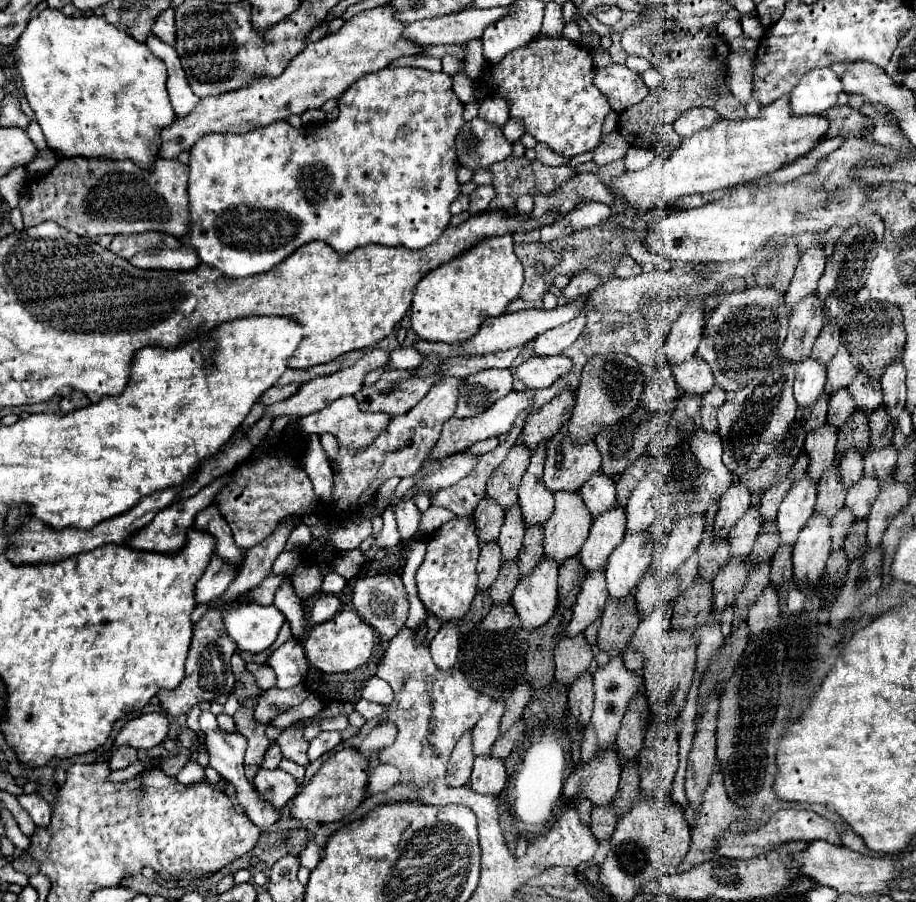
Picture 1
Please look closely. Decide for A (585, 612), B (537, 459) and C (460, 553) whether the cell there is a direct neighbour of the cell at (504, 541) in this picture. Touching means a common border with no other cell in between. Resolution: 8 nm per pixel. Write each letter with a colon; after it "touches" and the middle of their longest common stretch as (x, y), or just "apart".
A: apart
B: touches (522, 516)
C: apart

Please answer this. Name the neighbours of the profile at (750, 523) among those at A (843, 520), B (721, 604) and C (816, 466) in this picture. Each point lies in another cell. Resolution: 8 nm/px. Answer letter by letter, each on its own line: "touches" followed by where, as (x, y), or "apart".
A: apart
B: touches (739, 559)
C: apart

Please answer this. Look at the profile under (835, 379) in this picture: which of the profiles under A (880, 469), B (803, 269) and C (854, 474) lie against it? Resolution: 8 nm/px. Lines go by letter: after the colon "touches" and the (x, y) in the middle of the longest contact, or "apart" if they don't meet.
A: apart
B: apart
C: apart

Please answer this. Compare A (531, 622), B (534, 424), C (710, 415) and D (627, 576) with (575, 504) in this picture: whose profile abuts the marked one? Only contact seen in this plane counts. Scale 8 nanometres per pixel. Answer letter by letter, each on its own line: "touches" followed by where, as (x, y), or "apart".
A: touches (552, 560)
B: apart
C: apart
D: apart

